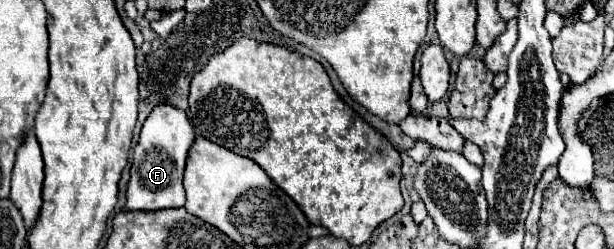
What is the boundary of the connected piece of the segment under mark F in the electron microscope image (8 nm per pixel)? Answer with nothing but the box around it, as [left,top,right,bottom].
[127,102,195,210]

